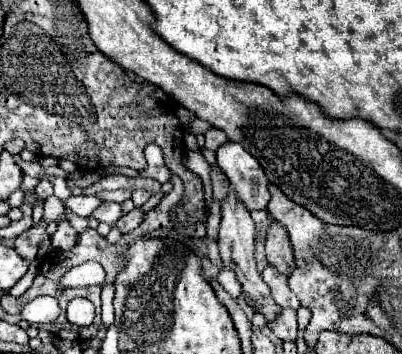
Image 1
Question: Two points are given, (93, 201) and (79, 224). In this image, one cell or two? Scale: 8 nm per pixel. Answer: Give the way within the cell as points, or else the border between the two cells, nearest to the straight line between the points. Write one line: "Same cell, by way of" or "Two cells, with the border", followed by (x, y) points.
Two cells, with the border (65, 208), (70, 209), (75, 214), (81, 217), (87, 217)

